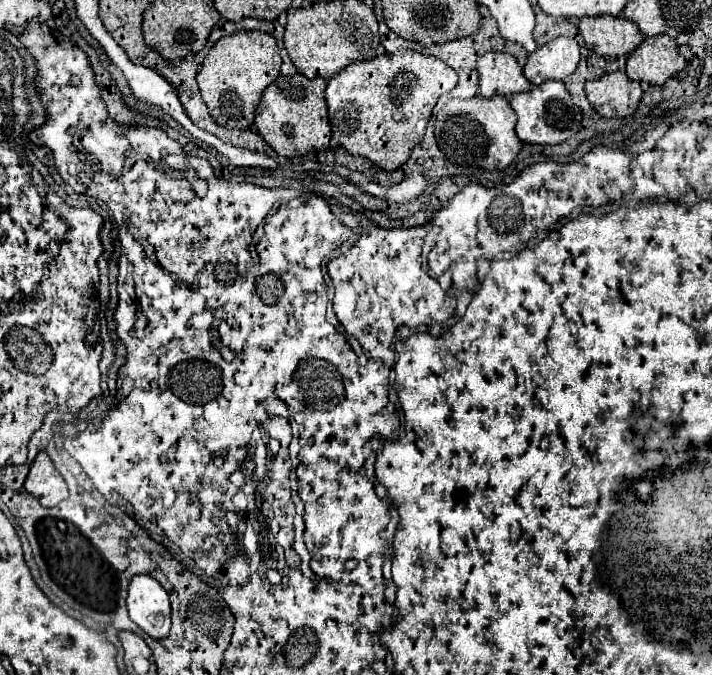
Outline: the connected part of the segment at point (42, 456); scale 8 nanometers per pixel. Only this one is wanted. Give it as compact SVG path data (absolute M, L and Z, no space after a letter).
M43 451L35 457L35 461L31 465L31 471L25 479L25 489L33 497L37 497L37 501L43 507L55 507L57 503L61 503L69 495L65 479L55 469L49 455Z

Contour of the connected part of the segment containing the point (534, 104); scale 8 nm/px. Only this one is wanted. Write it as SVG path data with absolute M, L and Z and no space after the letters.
M549 79L541 85L533 85L527 93L515 93L511 97L511 107L517 113L517 137L523 143L557 145L573 137L581 125L581 111L575 111L575 103L563 81Z

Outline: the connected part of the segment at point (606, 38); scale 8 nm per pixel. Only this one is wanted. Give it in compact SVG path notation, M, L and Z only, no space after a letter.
M583 17L579 33L587 49L603 57L627 57L643 41L639 27L625 17Z

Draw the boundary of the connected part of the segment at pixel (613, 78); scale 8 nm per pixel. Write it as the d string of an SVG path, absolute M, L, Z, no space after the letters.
M615 71L587 81L585 93L595 111L609 119L631 115L639 105L643 89L639 81L631 81L623 71Z

